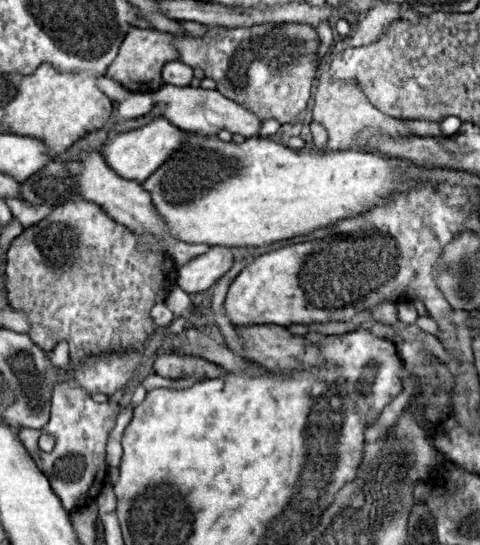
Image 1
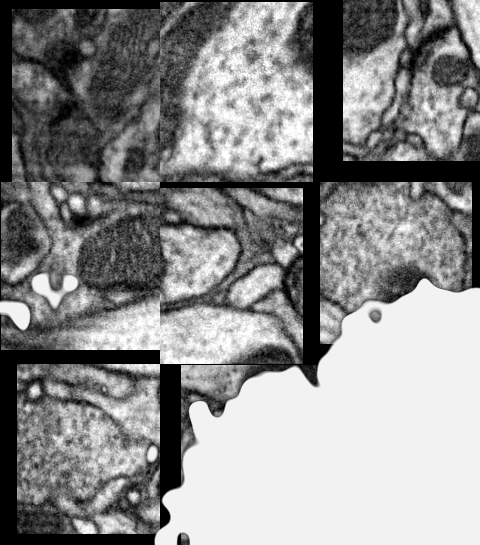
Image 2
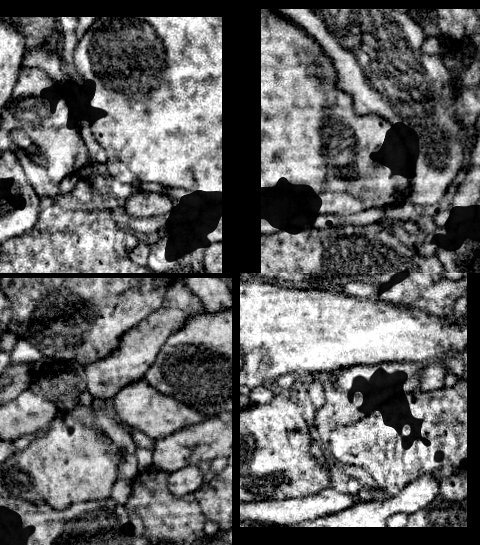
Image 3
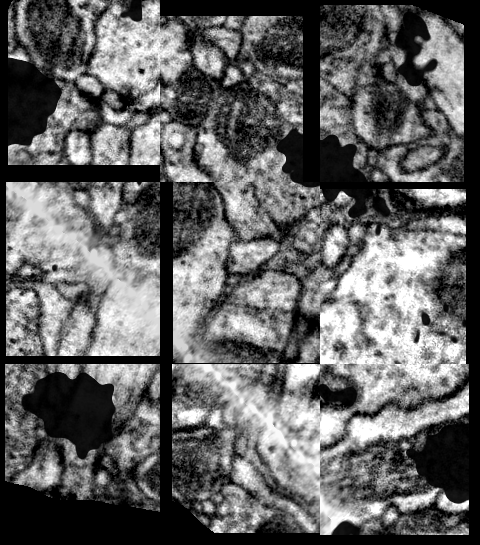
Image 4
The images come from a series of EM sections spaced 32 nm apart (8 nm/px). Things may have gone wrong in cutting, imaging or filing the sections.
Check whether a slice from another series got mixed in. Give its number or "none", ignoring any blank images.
none

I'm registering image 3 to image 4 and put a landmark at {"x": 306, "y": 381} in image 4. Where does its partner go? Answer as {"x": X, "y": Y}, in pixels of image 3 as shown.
{"x": 348, "y": 193}

